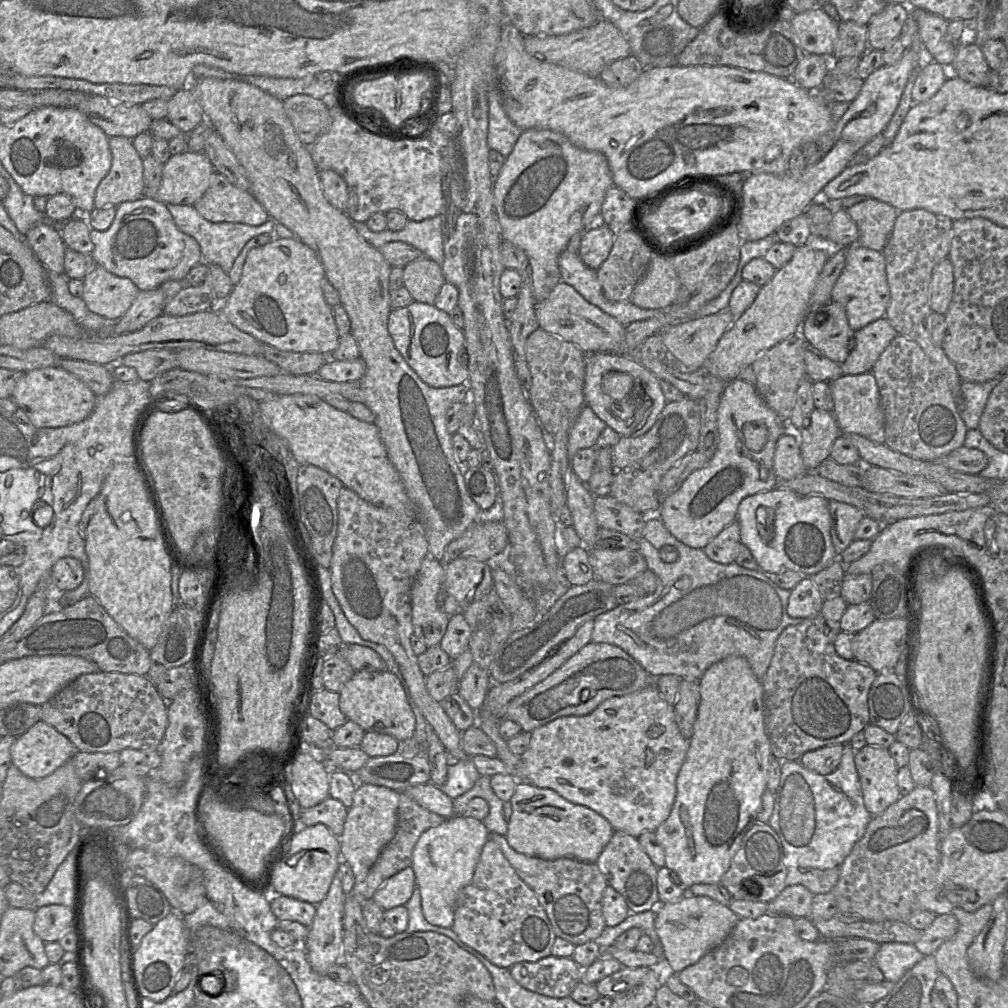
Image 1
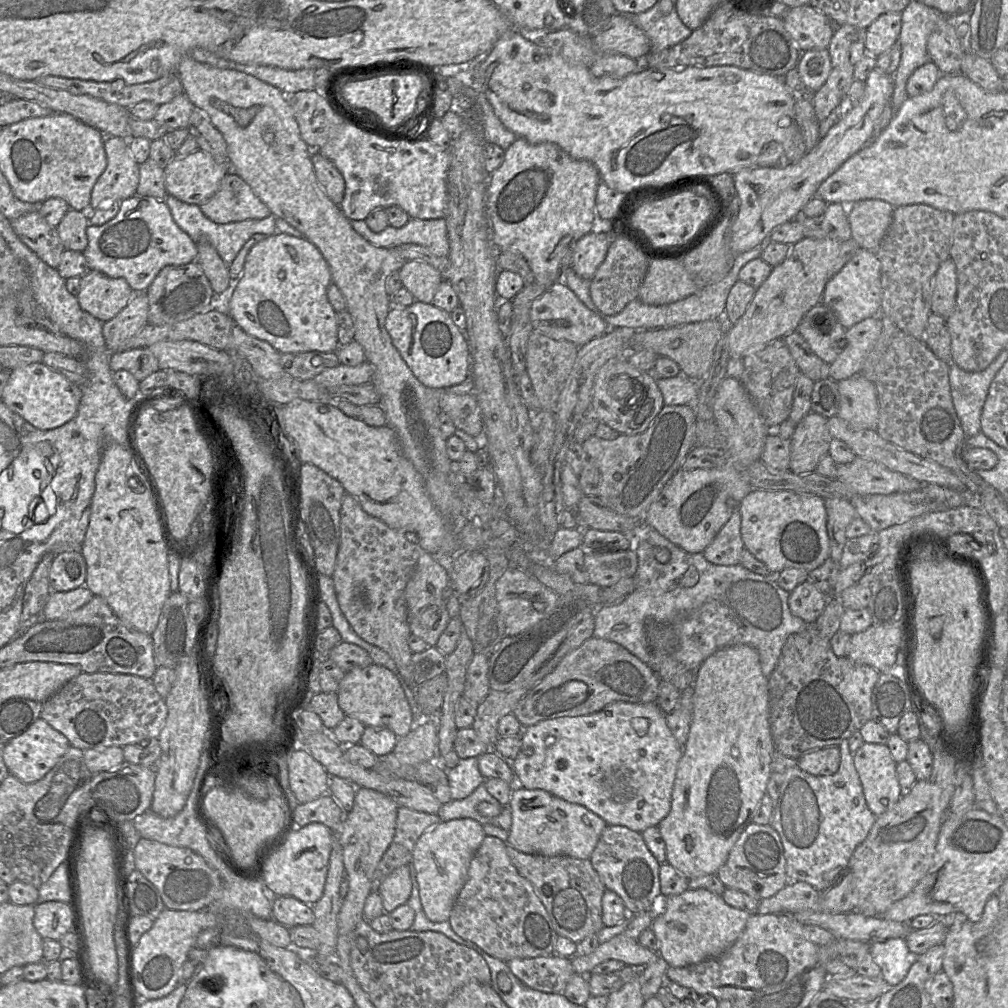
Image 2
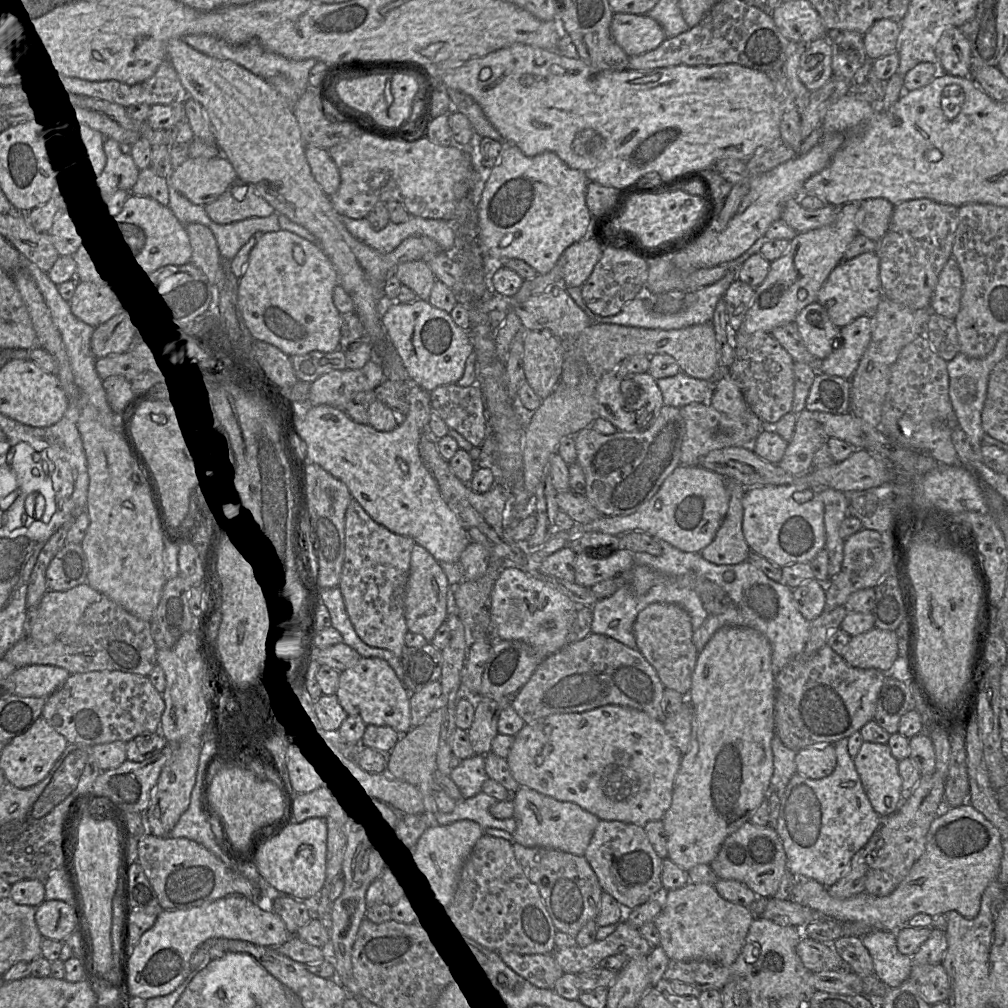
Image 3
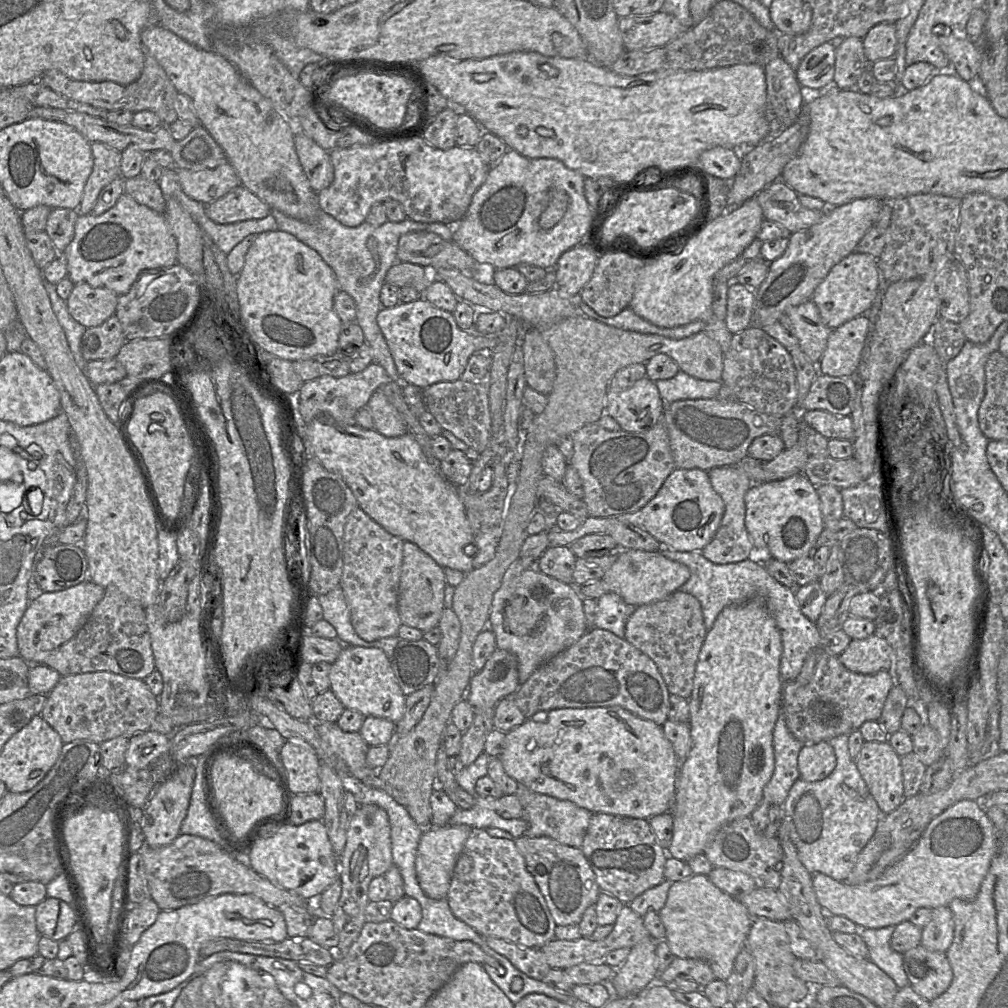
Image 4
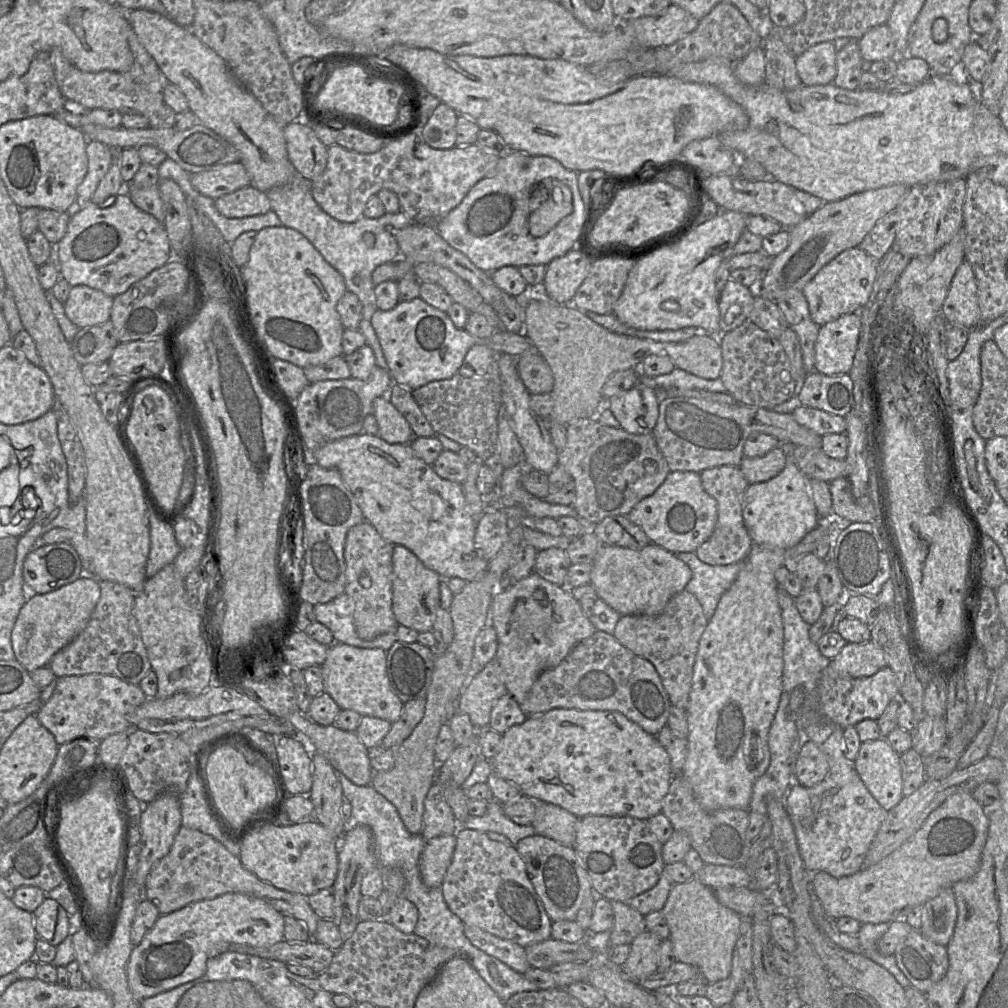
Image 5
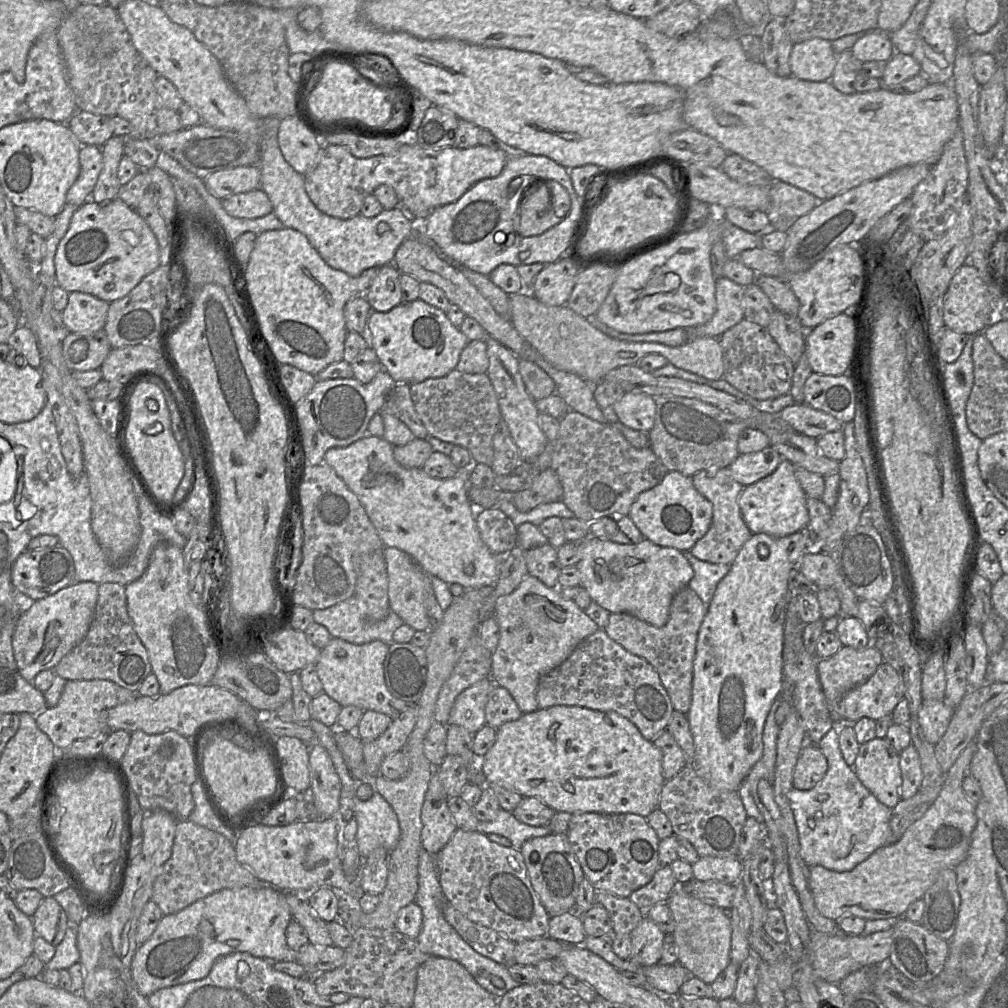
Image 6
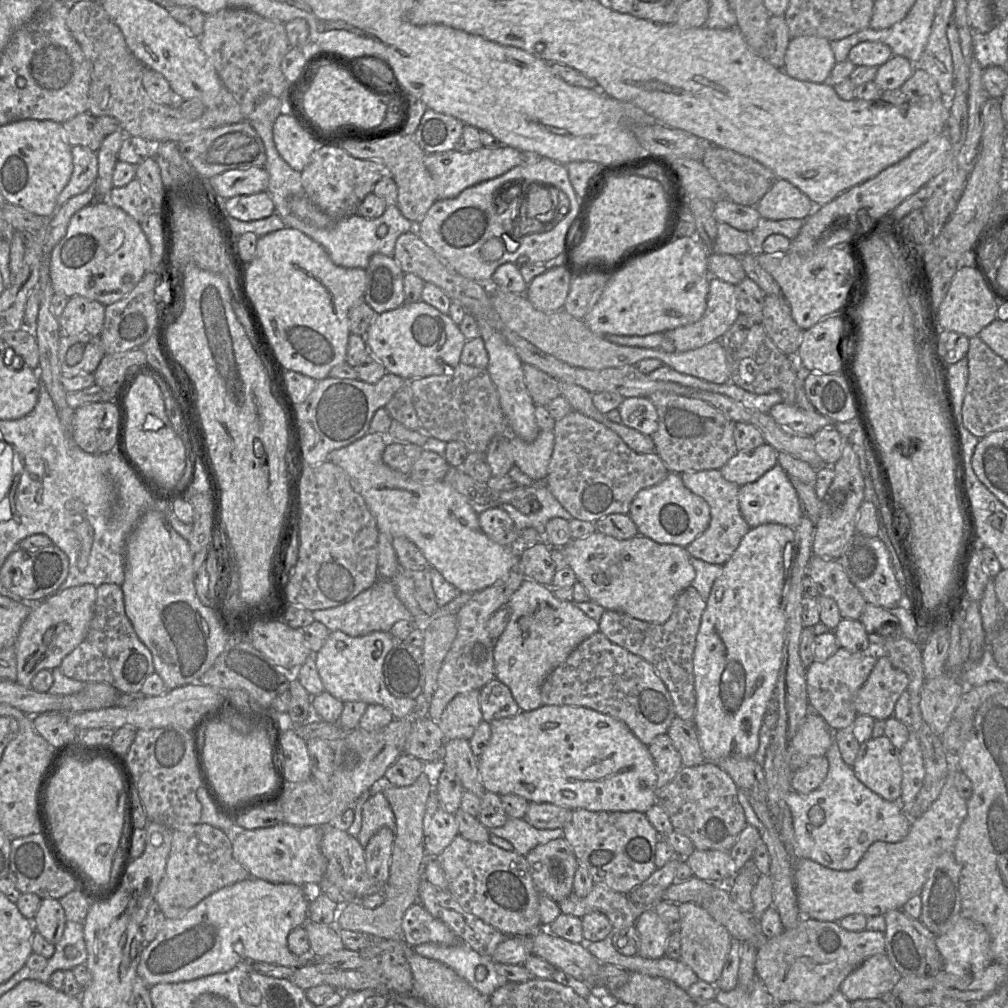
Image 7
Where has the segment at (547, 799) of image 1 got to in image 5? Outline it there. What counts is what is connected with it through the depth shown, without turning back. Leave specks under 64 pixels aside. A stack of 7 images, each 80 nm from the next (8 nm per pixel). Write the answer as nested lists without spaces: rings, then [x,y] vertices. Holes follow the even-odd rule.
[[[534,800],[534,803],[536,811],[531,825],[536,834],[549,837],[573,848],[579,818],[555,804],[541,800]]]

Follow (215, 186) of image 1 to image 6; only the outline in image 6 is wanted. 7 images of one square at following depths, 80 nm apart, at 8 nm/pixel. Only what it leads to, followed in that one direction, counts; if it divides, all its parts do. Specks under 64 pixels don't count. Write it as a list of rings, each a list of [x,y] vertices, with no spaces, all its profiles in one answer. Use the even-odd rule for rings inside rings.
[[[256,188],[221,200],[224,210],[233,217],[255,219],[273,212],[273,205],[266,192]]]

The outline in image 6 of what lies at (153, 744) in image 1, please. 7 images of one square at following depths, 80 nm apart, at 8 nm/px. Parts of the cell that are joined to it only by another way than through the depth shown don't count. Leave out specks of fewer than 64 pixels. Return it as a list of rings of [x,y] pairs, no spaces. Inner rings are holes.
[[[67,680],[58,703],[36,714],[35,722],[56,748],[65,748],[78,739],[111,732],[107,725],[108,711],[132,700],[136,695],[137,692],[109,680]]]

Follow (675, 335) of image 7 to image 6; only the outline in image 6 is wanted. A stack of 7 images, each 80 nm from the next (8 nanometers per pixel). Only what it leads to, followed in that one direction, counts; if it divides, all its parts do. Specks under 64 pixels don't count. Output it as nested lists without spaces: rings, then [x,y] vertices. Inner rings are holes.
[[[721,277],[715,283],[716,311],[712,318],[695,328],[688,329],[692,337],[719,338],[728,329],[744,319],[742,299],[744,287]]]

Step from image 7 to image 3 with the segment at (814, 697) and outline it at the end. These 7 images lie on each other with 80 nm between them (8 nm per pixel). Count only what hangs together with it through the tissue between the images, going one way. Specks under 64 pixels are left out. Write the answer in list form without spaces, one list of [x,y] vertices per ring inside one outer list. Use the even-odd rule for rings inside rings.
[[[877,627],[871,630],[852,636],[842,655],[848,665],[861,668],[875,668],[884,673],[889,673],[893,664],[898,658],[898,643],[896,631],[883,630]]]

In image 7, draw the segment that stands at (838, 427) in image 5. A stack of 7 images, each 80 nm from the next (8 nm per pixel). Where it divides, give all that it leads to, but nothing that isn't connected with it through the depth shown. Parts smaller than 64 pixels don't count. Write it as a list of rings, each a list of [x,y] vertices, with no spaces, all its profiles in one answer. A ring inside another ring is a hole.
[[[785,403],[775,404],[768,414],[786,429],[808,436],[813,436],[827,426],[835,425],[835,422],[817,411],[804,413],[796,405]]]

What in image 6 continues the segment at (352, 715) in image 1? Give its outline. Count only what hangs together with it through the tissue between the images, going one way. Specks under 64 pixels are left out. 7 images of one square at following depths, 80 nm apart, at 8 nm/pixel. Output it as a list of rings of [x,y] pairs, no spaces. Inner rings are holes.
[[[331,638],[329,643],[321,649],[316,662],[324,692],[342,707],[352,705],[362,710],[383,713],[392,719],[398,718],[409,704],[394,697],[386,686],[384,660],[389,646],[381,640],[354,644],[341,638]]]

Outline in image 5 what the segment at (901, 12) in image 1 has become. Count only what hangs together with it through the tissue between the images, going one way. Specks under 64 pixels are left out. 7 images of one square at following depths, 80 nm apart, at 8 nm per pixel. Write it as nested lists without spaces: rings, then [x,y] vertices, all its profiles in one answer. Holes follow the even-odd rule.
[[[887,24],[870,29],[858,40],[858,44],[861,56],[866,61],[877,62],[896,56],[896,44]]]

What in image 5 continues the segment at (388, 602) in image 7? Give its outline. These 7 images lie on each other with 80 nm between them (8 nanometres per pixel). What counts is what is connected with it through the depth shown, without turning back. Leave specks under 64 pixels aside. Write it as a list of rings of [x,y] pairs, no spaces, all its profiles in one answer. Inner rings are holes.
[[[346,592],[340,594],[333,600],[327,603],[318,603],[314,605],[314,616],[316,621],[322,623],[333,634],[334,641],[346,643],[356,647],[362,648],[381,648],[385,651],[388,651],[394,642],[397,640],[395,632],[385,632],[383,634],[378,635],[374,639],[365,640],[361,638],[356,632],[354,625],[354,610],[355,610],[355,602],[353,598],[348,595]]]

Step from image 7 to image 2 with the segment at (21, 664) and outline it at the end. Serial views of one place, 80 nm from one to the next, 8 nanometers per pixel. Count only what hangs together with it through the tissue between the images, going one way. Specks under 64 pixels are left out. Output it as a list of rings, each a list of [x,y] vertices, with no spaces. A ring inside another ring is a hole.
[[[86,585],[65,592],[52,591],[44,607],[43,620],[65,619],[93,597],[94,594]]]

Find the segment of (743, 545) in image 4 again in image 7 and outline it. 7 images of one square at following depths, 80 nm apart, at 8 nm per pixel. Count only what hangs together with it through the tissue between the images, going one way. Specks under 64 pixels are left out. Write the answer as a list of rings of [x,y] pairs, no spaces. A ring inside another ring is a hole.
[[[719,469],[684,472],[681,478],[684,485],[693,493],[703,497],[710,507],[708,527],[686,547],[686,550],[691,556],[708,563],[724,565],[751,528],[740,511],[738,496],[740,486],[726,480]]]

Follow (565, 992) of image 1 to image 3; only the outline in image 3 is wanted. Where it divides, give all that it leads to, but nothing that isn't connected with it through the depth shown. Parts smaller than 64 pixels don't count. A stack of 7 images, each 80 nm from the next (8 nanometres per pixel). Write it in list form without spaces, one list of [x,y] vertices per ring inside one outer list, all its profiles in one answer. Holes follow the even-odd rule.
[[[502,954],[512,970],[538,988],[553,989],[555,982],[564,974],[552,954]]]

